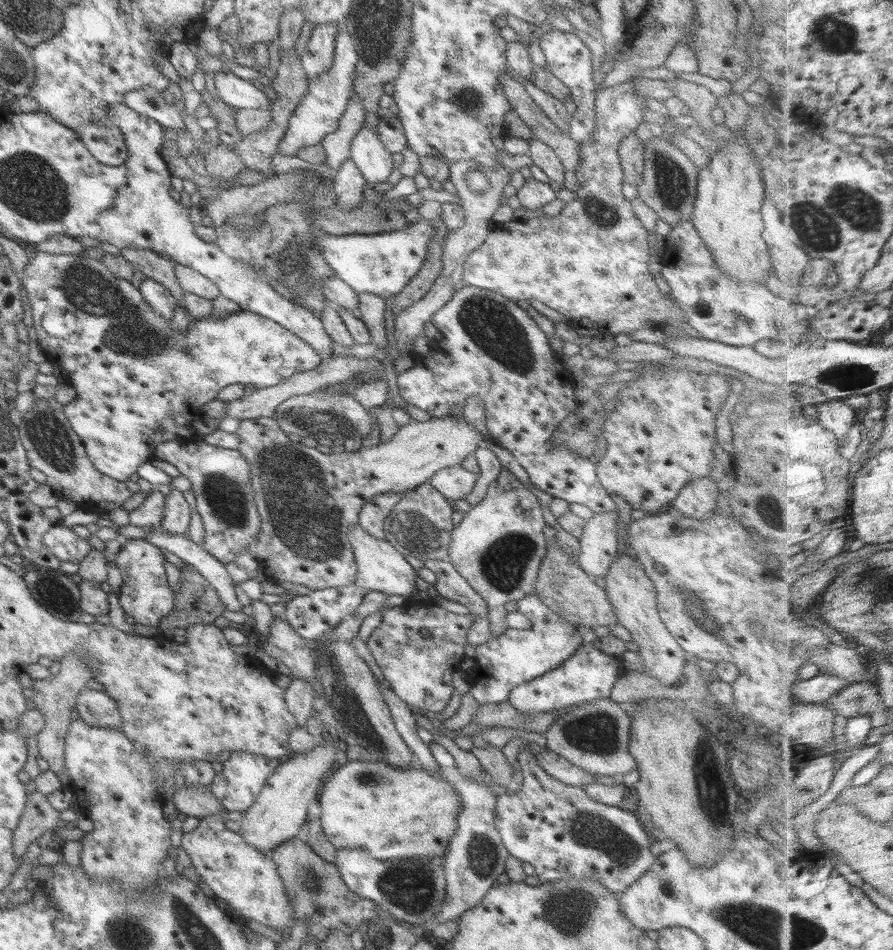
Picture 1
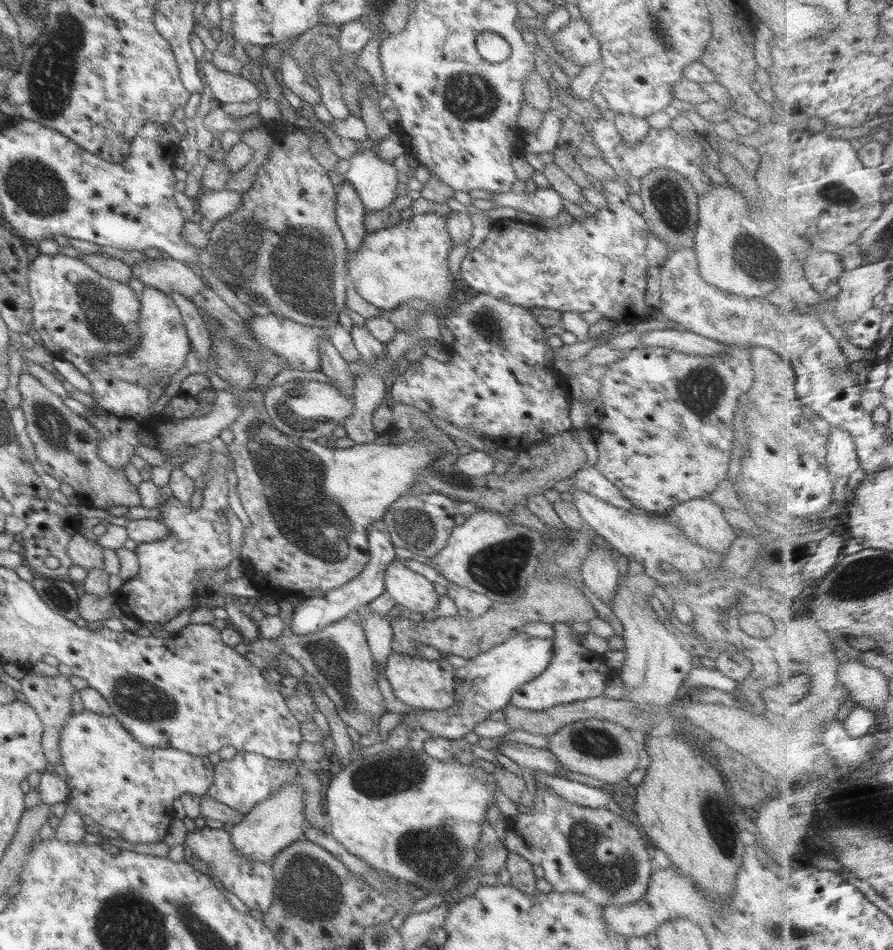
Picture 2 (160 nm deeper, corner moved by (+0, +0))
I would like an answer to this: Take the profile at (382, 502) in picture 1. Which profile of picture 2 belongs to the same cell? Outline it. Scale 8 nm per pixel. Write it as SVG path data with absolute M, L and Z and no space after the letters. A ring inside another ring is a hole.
M382 521L369 525L369 528L367 528L368 559L366 564L363 565L362 571L355 578L352 578L351 581L325 593L322 598L302 596L289 620L291 632L295 636L305 636L306 634L317 632L328 624L355 612L359 606L365 606L371 603L377 596L381 596L384 593L383 577L386 566L389 566L396 560L393 547L387 528Z

